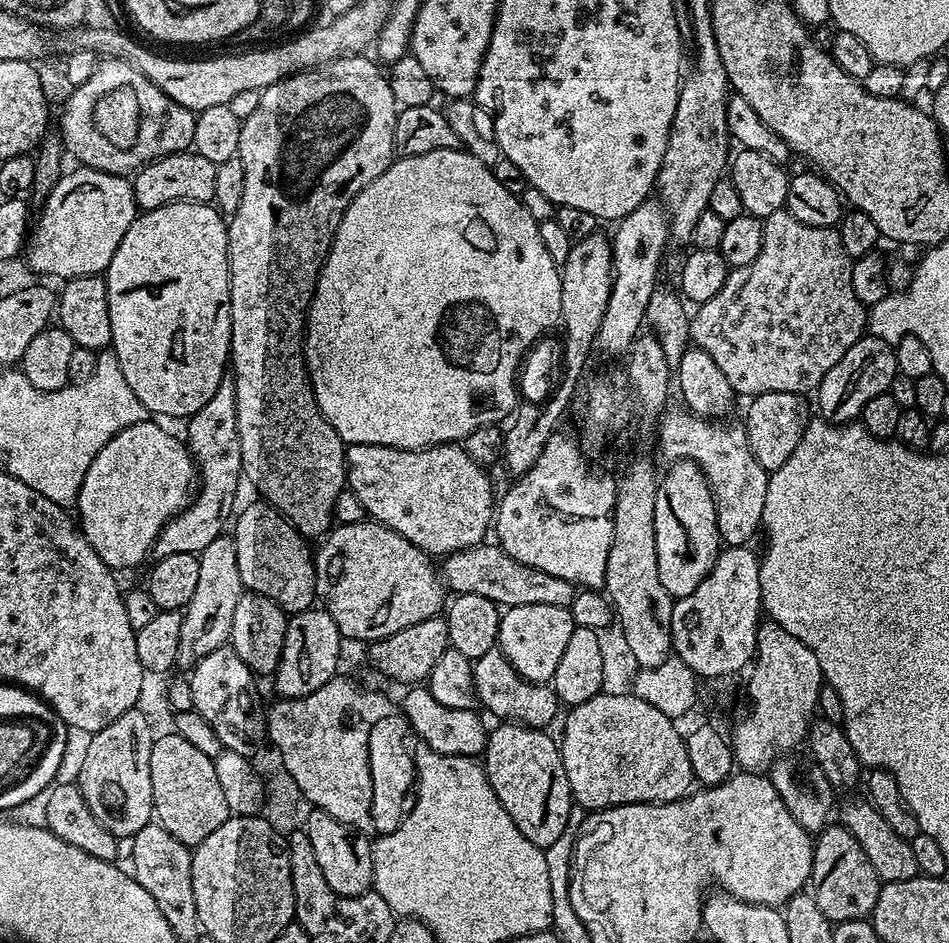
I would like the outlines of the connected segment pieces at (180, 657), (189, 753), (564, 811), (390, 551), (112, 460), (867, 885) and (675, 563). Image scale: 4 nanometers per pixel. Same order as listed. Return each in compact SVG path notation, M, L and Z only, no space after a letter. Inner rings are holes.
M221 534L198 553L198 582L194 589L194 598L190 598L188 607L182 612L182 634L178 638L176 663L184 670L191 669L210 650L218 650L229 643L234 622L234 610L238 602L246 595L242 574L238 574L238 550L231 535Z
M175 730L165 736L157 735L150 750L150 786L152 787L152 811L155 823L164 827L178 840L195 846L214 834L230 815L222 786L218 783L216 761L202 754L191 742L186 742Z
M500 722L496 729L487 733L487 747L482 753L482 763L484 772L488 776L490 786L494 786L494 794L498 794L498 802L502 802L502 806L506 806L506 810L510 814L510 818L514 818L514 826L518 826L518 830L522 830L522 834L526 834L526 838L530 838L530 842L534 842L534 846L548 850L551 844L556 844L560 840L560 835L568 828L568 819L572 816L572 808L574 809L574 801L572 799L572 791L570 790L570 778L566 778L566 766L562 766L562 754L560 753L560 745L555 735L551 736L551 731L542 728L528 728L525 724L517 724L515 722Z
M371 518L353 524L336 524L319 544L320 549L314 552L316 595L324 611L330 614L330 618L334 618L334 626L338 626L345 641L381 640L417 622L426 622L426 618L441 615L446 604L446 585L437 565L436 568L432 565L435 564L433 557L385 524L377 524Z
M151 419L143 420L141 424L135 424L129 428L123 428L117 436L110 438L110 442L106 442L106 446L102 446L102 450L98 450L98 454L94 458L94 462L90 462L90 470L86 470L86 474L82 478L82 486L80 493L74 505L75 511L80 511L80 520L78 516L78 527L83 532L84 537L90 542L90 546L94 550L94 554L98 554L98 558L102 558L102 562L107 568L119 570L119 568L128 568L131 564L136 564L145 555L146 557L152 551L152 545L156 543L156 536L160 533L160 529L176 516L184 508L187 508L194 496L194 485L198 480L198 473L192 463L192 453L188 451L187 443L183 439L180 440L176 436L171 436L164 428L152 424Z
M829 823L815 837L810 894L818 902L818 910L822 910L828 920L841 924L847 920L869 919L881 887L880 876L874 866L870 866L870 858L866 858L862 846L858 846L858 838L854 838L843 824Z
M672 460L668 473L659 477L654 498L654 542L658 546L658 578L662 578L662 586L674 598L694 594L698 590L698 582L710 574L716 557L722 551L722 541L718 530L716 503L712 497L710 486L702 474L702 470L693 460Z

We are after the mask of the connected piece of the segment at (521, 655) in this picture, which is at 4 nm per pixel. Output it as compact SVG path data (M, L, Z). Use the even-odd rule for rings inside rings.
M514 606L513 608L504 608L500 617L498 647L522 679L529 680L532 684L548 684L551 681L554 670L558 670L558 661L561 660L562 653L565 652L566 646L570 642L570 634L574 634L576 628L571 607Z

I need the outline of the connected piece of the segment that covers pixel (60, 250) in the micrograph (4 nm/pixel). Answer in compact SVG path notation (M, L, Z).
M76 166L76 169L65 171L60 177L58 186L50 190L44 207L39 209L37 218L30 228L26 240L26 257L28 264L38 275L57 276L60 282L73 280L79 276L99 276L107 273L110 258L118 250L118 242L126 238L126 230L136 220L138 209L136 195L132 189L132 180L127 175L115 176L112 172L99 172L93 168Z

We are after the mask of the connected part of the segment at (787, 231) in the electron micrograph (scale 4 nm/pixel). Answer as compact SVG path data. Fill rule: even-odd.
M787 207L774 210L774 214L763 217L763 221L762 250L758 250L758 258L754 258L754 262L750 262L750 266L731 269L722 290L718 290L718 294L714 294L714 298L710 298L710 302L699 305L691 313L691 343L695 347L706 350L706 354L710 354L710 358L714 358L716 365L722 369L722 374L726 374L726 379L730 382L732 389L741 397L755 398L767 392L808 394L820 387L822 378L826 378L826 374L830 374L830 366L834 366L834 362L838 362L838 358L842 358L842 354L846 354L846 350L850 350L850 346L854 346L854 342L858 342L861 336L865 335L866 305L858 298L858 294L854 294L854 286L850 282L853 257L846 254L846 250L842 246L842 238L836 228L806 226L806 222L798 222L798 218L794 218L794 214L790 214Z

